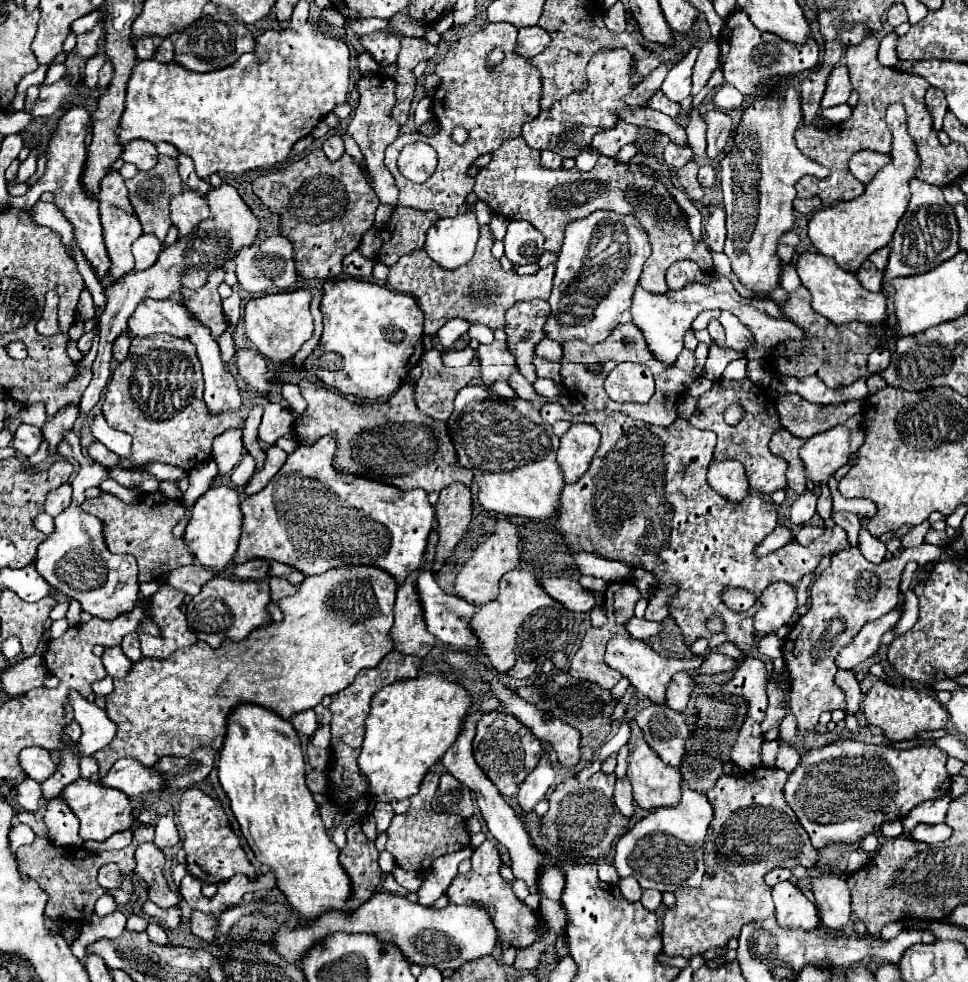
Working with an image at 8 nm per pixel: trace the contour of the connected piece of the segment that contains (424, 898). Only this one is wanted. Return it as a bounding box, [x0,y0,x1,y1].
[417,847,473,905]

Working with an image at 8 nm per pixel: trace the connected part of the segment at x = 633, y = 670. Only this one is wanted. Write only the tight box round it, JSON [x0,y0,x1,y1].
[605,637,703,705]

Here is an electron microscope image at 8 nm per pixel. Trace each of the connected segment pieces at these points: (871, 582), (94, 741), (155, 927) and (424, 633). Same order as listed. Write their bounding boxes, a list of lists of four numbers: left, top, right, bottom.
[[783,543,941,737],[69,691,117,756],[146,923,167,943],[391,571,435,657]]

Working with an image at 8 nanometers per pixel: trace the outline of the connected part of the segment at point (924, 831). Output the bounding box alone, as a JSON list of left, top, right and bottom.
[911,823,951,843]

